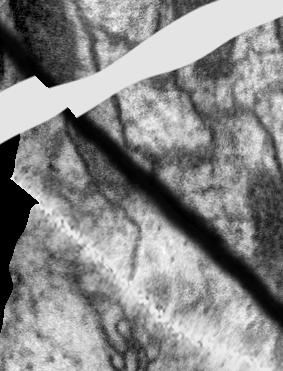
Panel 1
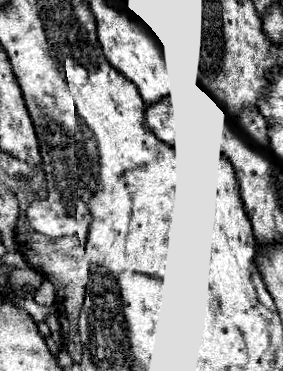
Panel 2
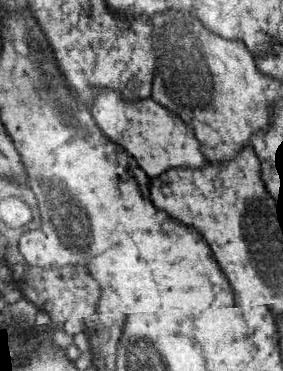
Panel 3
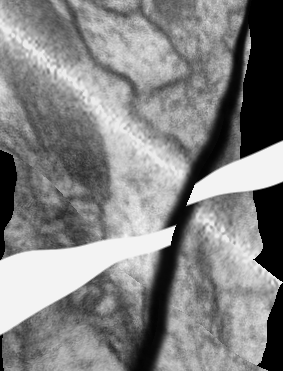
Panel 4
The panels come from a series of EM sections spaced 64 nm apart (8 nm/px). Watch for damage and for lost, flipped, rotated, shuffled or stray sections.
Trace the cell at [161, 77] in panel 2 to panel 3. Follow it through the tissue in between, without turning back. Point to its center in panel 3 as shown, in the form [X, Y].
[160, 142]

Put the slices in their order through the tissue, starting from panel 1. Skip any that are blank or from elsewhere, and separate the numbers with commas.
1, 4, 2, 3

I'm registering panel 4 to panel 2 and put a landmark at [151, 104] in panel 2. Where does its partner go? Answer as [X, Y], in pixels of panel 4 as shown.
[146, 98]

